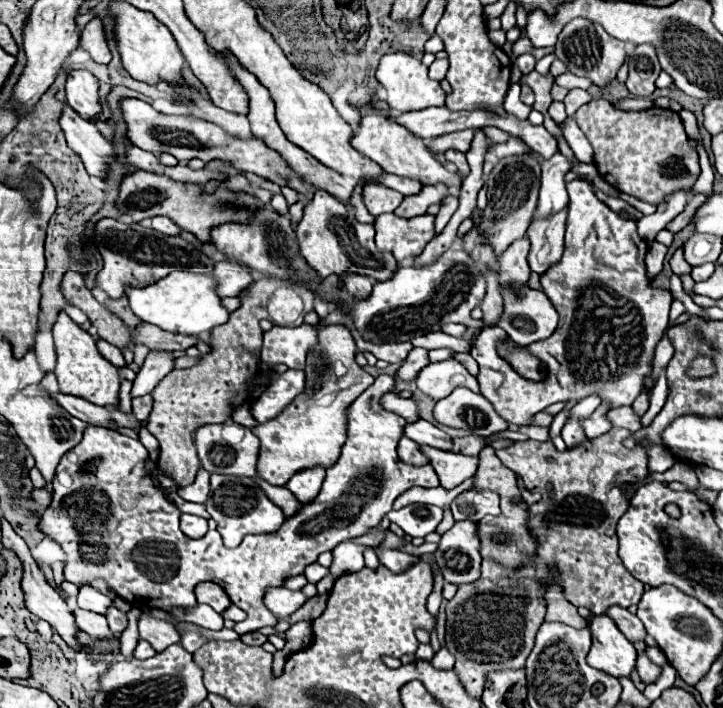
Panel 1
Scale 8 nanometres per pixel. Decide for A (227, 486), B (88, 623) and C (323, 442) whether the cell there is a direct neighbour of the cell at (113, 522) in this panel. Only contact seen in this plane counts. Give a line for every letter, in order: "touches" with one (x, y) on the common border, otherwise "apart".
A: touches (246, 535)
B: apart
C: touches (346, 426)

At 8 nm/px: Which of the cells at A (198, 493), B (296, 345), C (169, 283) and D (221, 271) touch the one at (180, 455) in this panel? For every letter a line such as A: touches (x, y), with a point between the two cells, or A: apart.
A: touches (194, 479)
B: touches (261, 346)
C: touches (219, 325)
D: touches (248, 289)

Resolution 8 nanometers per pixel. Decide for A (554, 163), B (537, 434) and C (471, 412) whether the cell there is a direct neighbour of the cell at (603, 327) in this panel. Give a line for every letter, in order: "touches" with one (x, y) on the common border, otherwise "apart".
A: touches (567, 195)
B: touches (524, 425)
C: touches (495, 409)

